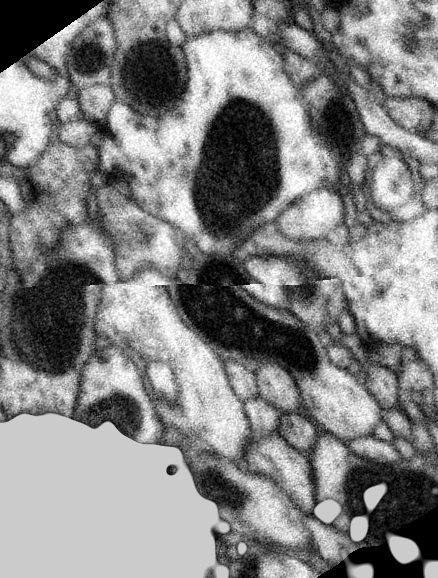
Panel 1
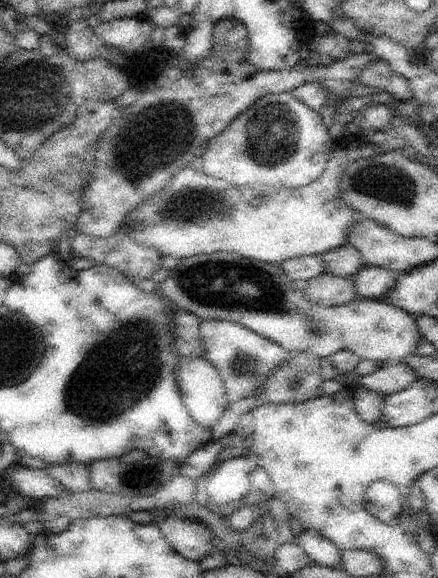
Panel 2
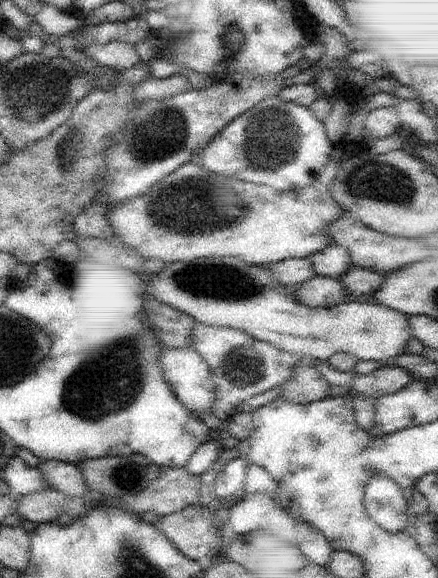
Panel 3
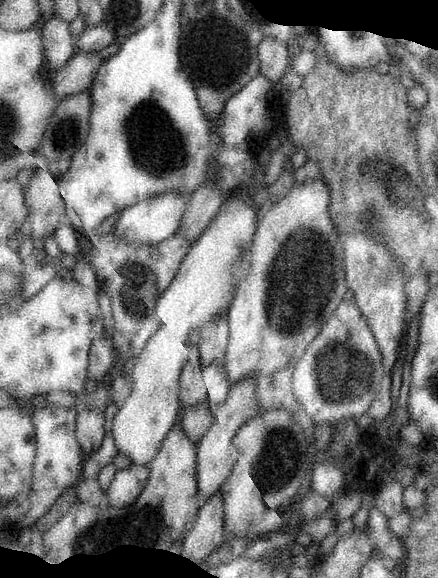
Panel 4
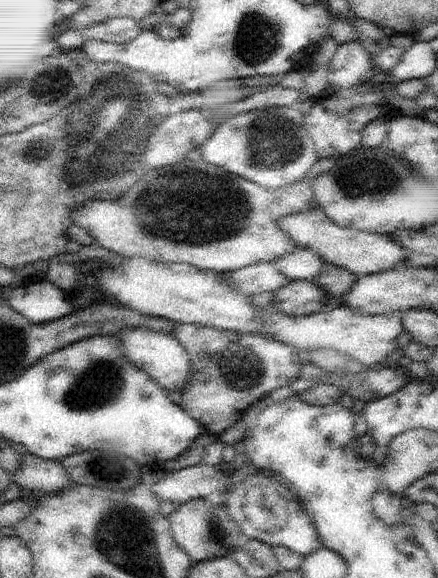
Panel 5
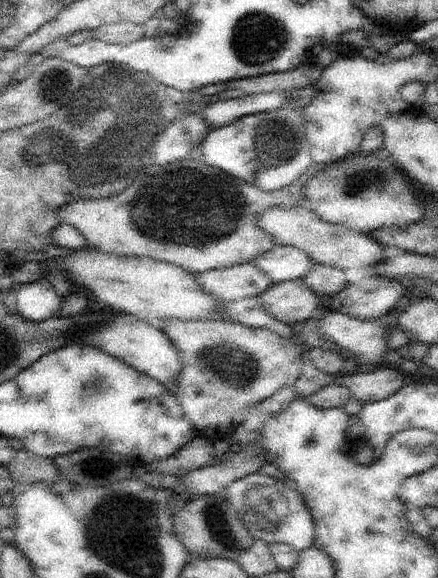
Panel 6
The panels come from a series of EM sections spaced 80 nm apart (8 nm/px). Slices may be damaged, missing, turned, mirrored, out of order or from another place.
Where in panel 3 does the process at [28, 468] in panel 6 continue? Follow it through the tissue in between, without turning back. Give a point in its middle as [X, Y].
[65, 477]

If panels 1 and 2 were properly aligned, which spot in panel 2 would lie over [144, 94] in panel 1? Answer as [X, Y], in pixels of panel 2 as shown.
[12, 332]

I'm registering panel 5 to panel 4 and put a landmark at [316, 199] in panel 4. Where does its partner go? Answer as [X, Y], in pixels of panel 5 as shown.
[111, 214]

